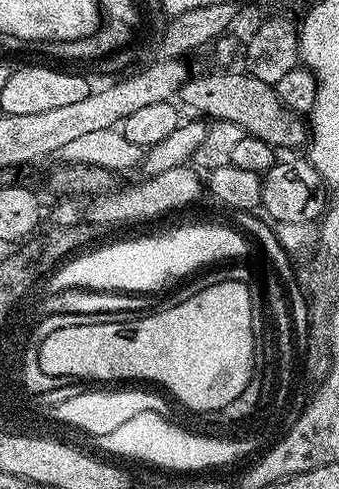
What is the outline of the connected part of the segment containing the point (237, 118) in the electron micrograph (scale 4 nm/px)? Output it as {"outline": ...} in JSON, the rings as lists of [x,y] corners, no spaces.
{"outline":[[[239,72],[239,74],[198,74],[187,77],[186,83],[178,89],[177,101],[183,107],[195,110],[195,115],[205,116],[215,122],[231,122],[240,124],[246,134],[264,140],[279,151],[294,152],[298,145],[305,143],[308,130],[303,119],[293,114],[278,98],[278,94],[264,80],[256,80],[256,76]]]}

